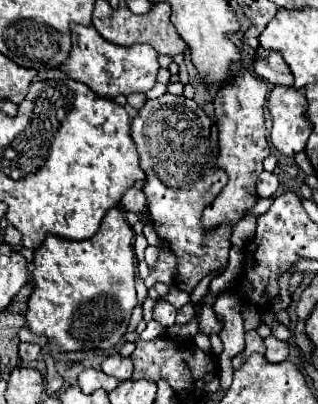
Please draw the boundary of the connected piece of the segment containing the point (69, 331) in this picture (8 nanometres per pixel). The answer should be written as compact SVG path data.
M110 209L96 235L84 241L66 241L48 235L34 251L34 289L28 299L26 323L32 333L46 335L52 351L110 349L126 333L136 301L134 231L120 209Z

